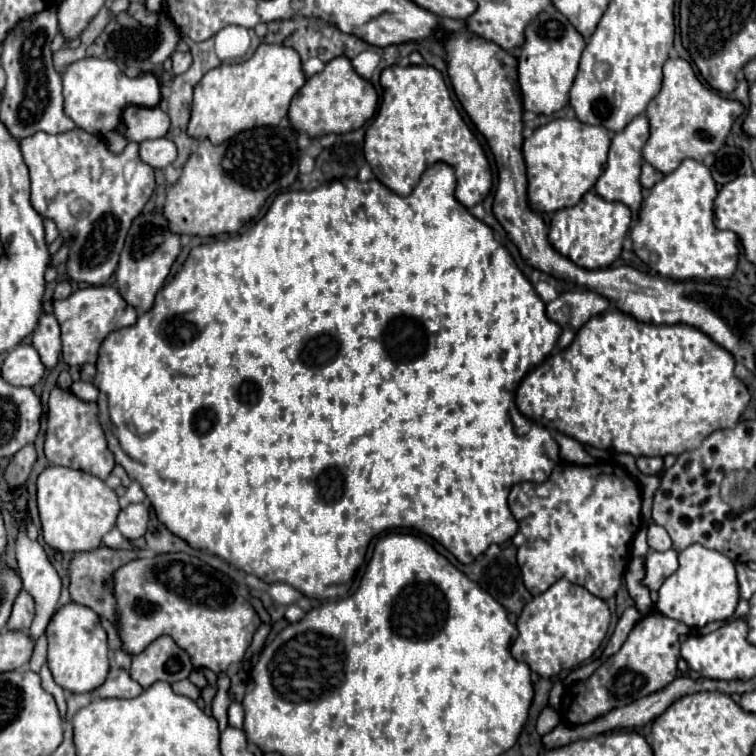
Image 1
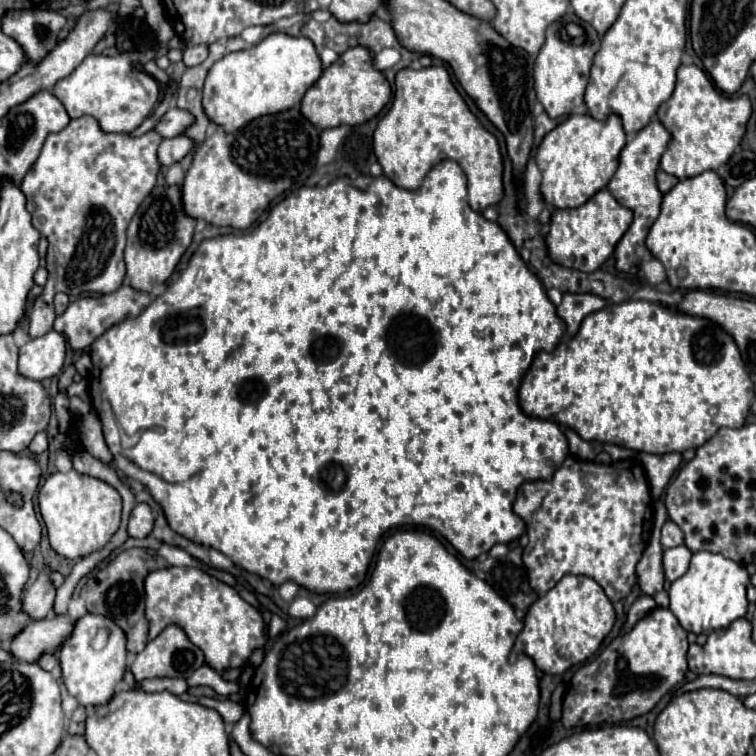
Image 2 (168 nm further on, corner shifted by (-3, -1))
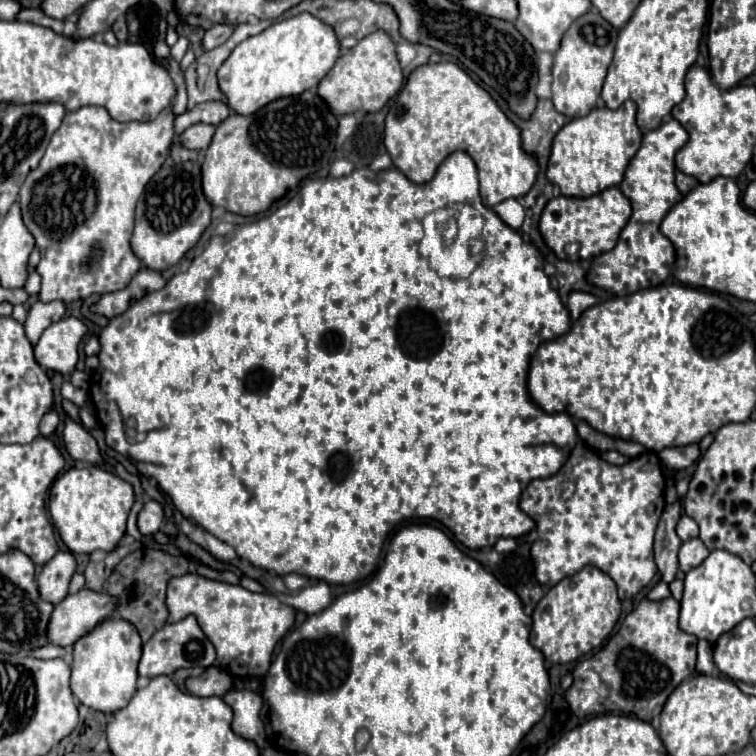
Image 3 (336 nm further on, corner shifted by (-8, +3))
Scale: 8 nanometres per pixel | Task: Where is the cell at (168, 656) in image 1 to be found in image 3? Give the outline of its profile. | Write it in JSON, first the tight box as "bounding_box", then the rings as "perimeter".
{"bounding_box":[139,616,215,678],"perimeter":[[[185,616],[183,620],[175,624],[165,624],[159,632],[155,632],[147,644],[143,644],[143,654],[139,660],[139,676],[155,678],[161,674],[173,674],[181,668],[193,668],[203,666],[209,668],[215,662],[215,648],[209,642],[209,638],[199,628],[195,616]]]}

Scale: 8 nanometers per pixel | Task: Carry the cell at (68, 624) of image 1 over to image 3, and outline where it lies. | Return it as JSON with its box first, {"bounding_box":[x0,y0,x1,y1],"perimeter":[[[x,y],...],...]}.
{"bounding_box":[71,618,141,714],"perimeter":[[[105,618],[91,632],[73,644],[71,690],[81,704],[111,714],[127,706],[137,690],[137,662],[141,658],[141,638],[123,618]]]}

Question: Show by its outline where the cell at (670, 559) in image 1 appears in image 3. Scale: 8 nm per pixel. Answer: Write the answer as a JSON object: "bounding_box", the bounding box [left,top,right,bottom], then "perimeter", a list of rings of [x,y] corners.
{"bounding_box":[679,538,709,572],"perimeter":[[[691,538],[691,540],[681,544],[681,550],[679,550],[679,568],[683,572],[689,572],[695,566],[699,566],[707,556],[709,556],[709,550],[703,546],[703,542],[699,538]]]}

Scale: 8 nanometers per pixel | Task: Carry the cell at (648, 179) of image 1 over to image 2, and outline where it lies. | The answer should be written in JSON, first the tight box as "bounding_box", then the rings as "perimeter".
{"bounding_box":[658,170,678,192],"perimeter":[[[660,170],[658,172],[658,188],[660,188],[660,192],[670,192],[670,188],[672,186],[676,186],[678,184],[678,178],[676,176],[672,176],[672,174],[666,174],[664,170]]]}

